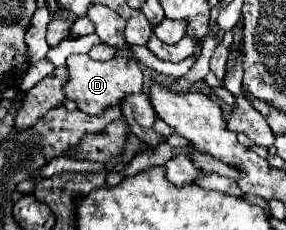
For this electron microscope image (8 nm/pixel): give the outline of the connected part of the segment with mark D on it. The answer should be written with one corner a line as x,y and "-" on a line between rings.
73,54
67,60
69,66
69,82
65,84
65,94
69,100
77,104
79,110
87,112
89,116
101,116
107,108
119,106
121,100
129,94
137,94
143,90
143,72
139,62
129,56
117,56
109,62
99,62
89,58
87,54

